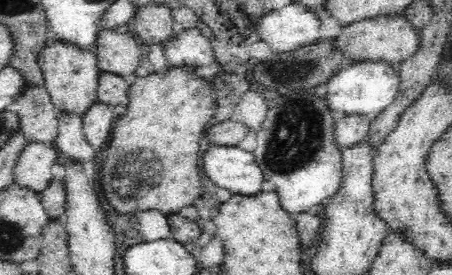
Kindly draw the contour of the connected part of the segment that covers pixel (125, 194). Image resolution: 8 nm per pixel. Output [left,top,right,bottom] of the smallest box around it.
[100,65,217,244]

